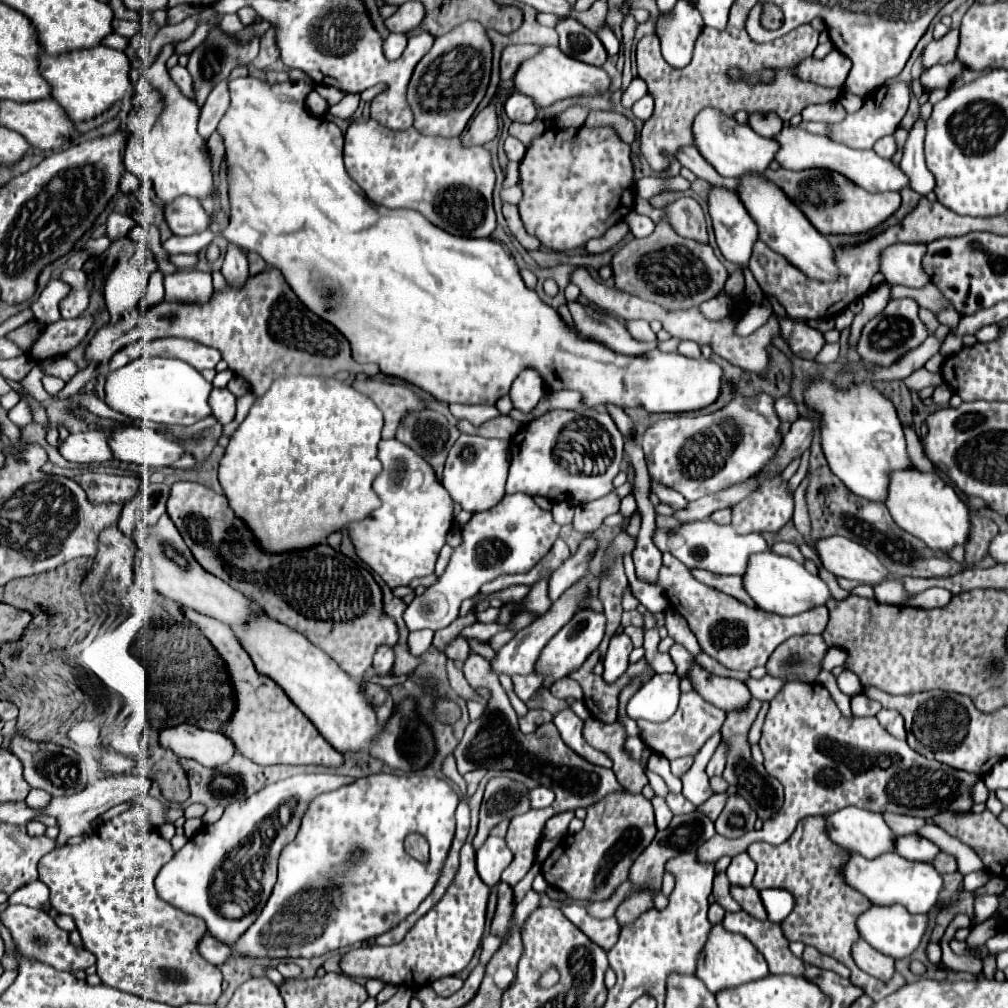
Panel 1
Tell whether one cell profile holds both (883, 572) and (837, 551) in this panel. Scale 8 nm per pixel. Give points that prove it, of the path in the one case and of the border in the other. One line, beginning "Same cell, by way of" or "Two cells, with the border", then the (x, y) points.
Same cell, by way of (880, 575)

